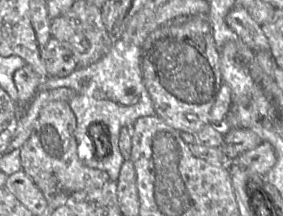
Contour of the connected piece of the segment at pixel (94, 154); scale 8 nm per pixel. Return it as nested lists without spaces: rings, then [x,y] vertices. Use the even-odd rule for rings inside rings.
[[[118,38],[110,51],[96,63],[85,68],[76,68],[63,78],[48,77],[39,84],[39,89],[55,87],[72,88],[77,92],[69,105],[76,116],[75,138],[80,161],[90,168],[105,171],[109,180],[117,181],[126,160],[119,148],[121,128],[133,127],[138,118],[155,114],[152,99],[142,78],[141,47]],[[105,136],[108,139],[108,151],[105,142],[102,141],[103,147],[100,143],[100,139],[105,139]]]

